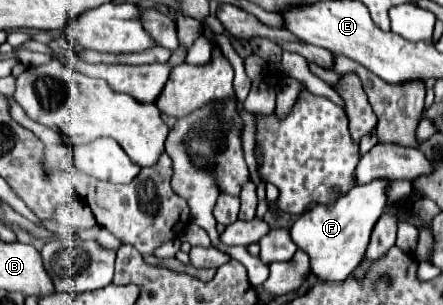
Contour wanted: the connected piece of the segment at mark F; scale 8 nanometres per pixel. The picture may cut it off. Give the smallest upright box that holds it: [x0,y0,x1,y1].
[291,181,389,283]

